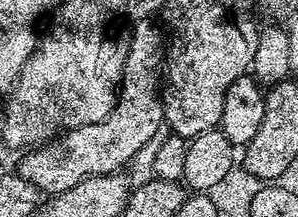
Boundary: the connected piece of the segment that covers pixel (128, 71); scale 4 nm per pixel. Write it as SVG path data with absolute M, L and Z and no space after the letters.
M147 17L133 23L130 47L127 45L124 50L118 99L109 116L102 122L65 131L66 146L57 146L59 143L51 140L25 155L27 158L20 167L22 178L33 183L40 192L46 193L47 190L47 195L53 196L80 184L80 180L85 178L121 171L125 162L132 161L146 145L149 147L159 137L158 129L164 126L160 93L160 71L164 66L164 30L157 21L152 21Z

